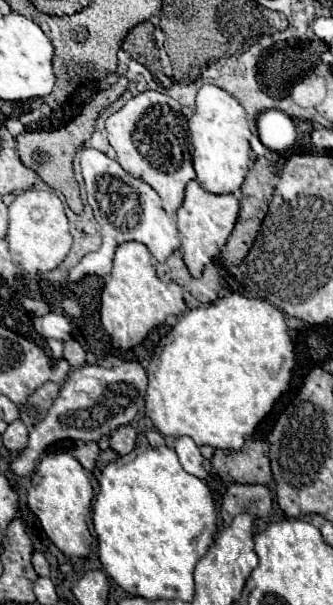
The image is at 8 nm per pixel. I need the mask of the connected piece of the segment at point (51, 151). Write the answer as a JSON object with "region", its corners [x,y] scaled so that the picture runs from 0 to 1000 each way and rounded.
{"region":[[[357,127],[357,134],[339,144],[279,157],[279,164],[243,183],[243,190],[225,200],[213,200],[207,207],[195,207],[171,217],[81,217],[81,220],[63,220],[51,226],[51,256],[57,256],[63,269],[75,276],[99,279],[117,289],[117,296],[129,296],[153,312],[189,319],[201,329],[201,339],[213,342],[219,352],[249,352],[249,336],[237,326],[237,306],[231,306],[225,289],[219,289],[219,260],[237,250],[237,243],[273,230],[279,213],[285,213],[285,197],[297,193],[297,187],[321,174],[339,174],[375,147],[381,147],[381,131]]]}

